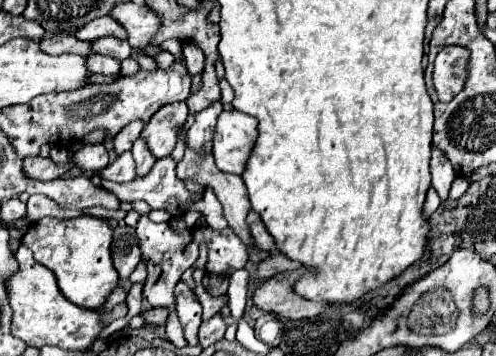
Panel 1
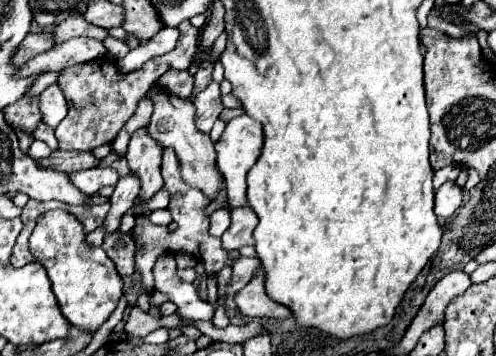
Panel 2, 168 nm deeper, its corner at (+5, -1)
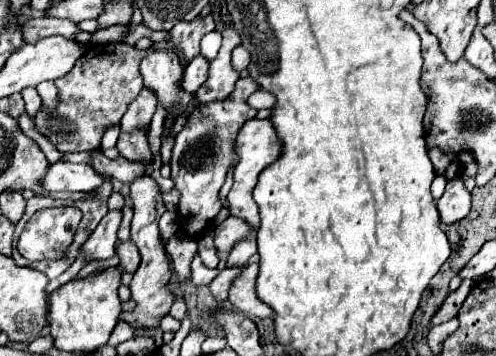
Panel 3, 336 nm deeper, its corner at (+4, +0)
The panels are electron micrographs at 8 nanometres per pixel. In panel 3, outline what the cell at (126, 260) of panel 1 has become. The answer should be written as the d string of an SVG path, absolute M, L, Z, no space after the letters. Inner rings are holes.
M133 241L121 243L119 249L117 249L117 253L119 253L119 259L121 259L119 269L127 271L127 273L135 273L137 267L139 267L139 263L141 263L141 255L139 255L137 245Z

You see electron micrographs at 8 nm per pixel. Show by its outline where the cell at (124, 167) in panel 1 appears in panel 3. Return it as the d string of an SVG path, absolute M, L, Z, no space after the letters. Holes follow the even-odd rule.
M53 163L49 165L41 185L45 191L81 191L89 193L103 183L103 177L95 173L91 165L75 165L75 163Z

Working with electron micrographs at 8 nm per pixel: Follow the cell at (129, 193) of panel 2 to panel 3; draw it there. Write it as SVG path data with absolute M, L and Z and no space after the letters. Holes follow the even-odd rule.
M109 211L103 221L97 225L93 235L83 247L85 263L97 261L97 259L111 259L115 255L115 241L117 241L117 229L121 223L121 211Z

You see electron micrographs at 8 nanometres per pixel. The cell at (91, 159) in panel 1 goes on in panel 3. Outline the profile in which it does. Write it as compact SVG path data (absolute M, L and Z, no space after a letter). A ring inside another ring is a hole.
M113 125L113 127L109 127L109 131L105 131L105 135L103 135L101 149L115 147L115 143L117 143L117 139L119 139L119 133L121 133L121 127L119 127L119 125Z

